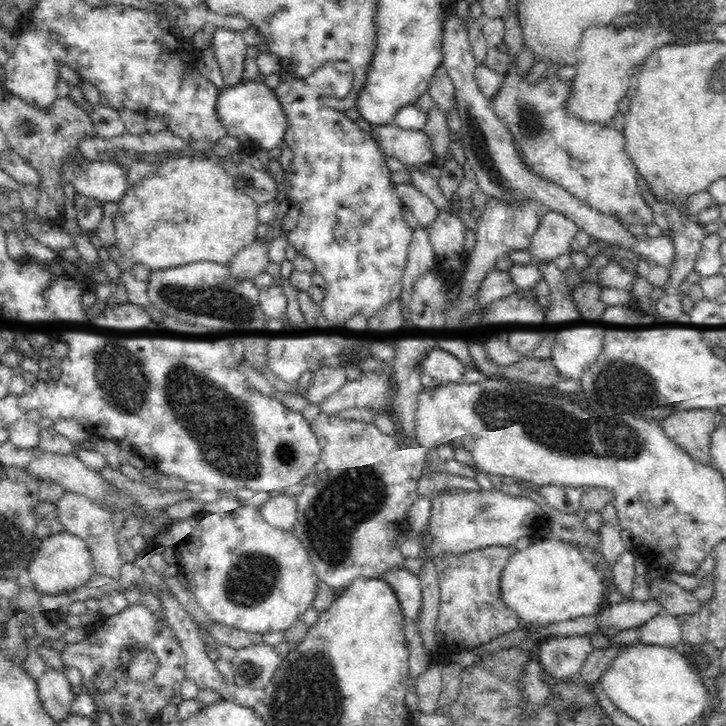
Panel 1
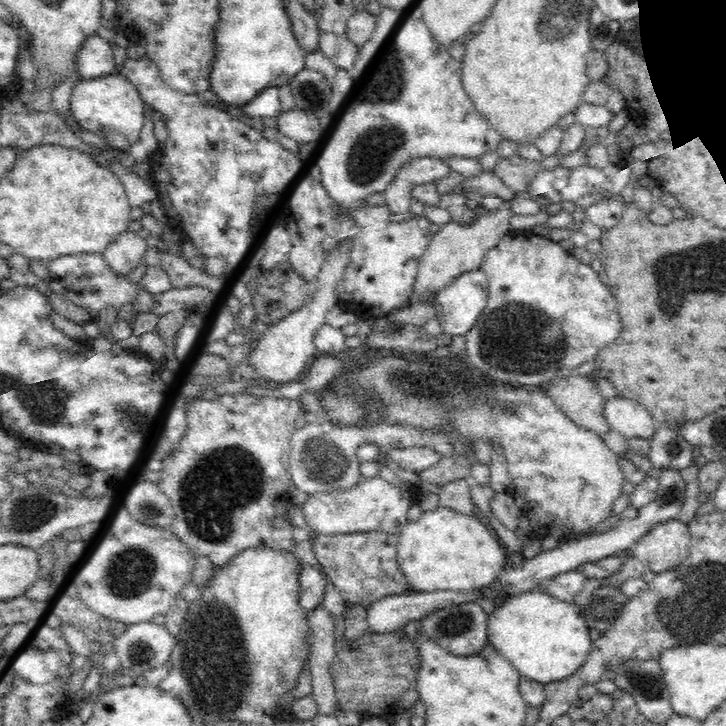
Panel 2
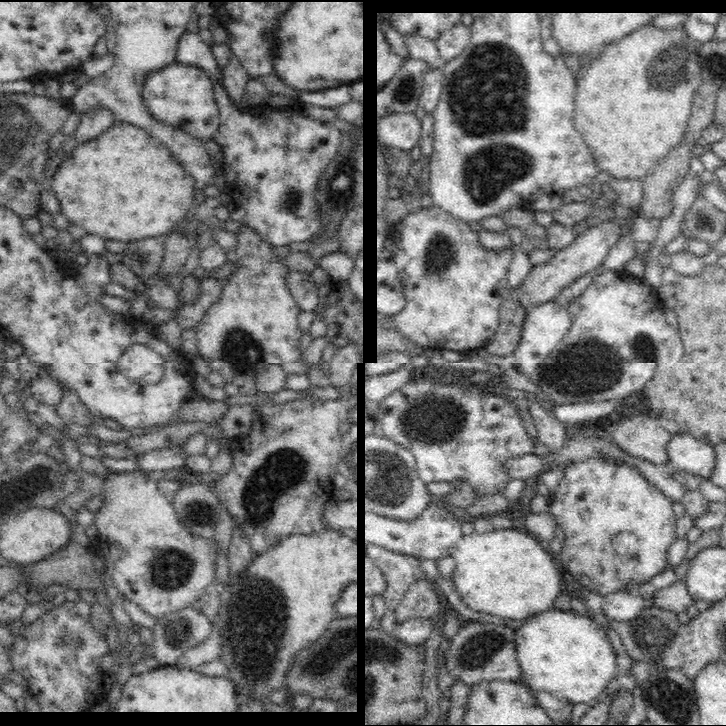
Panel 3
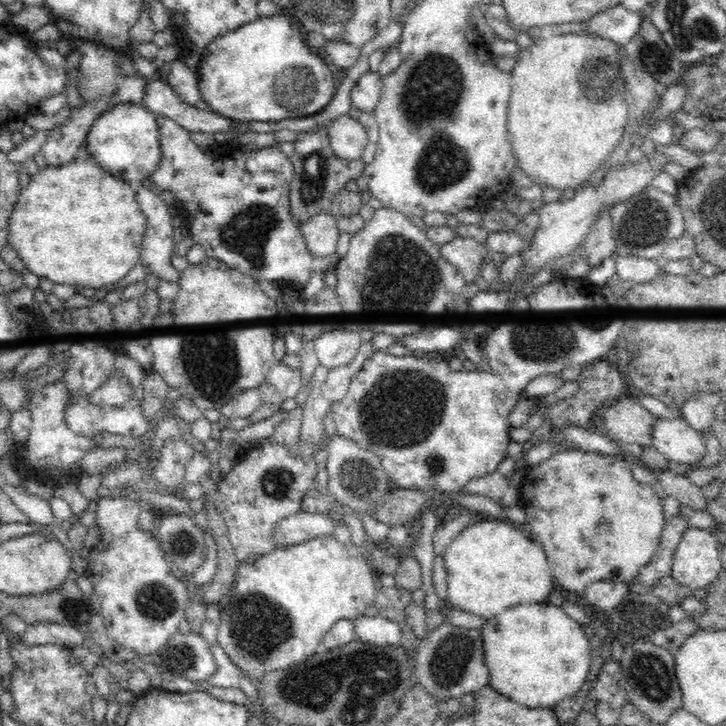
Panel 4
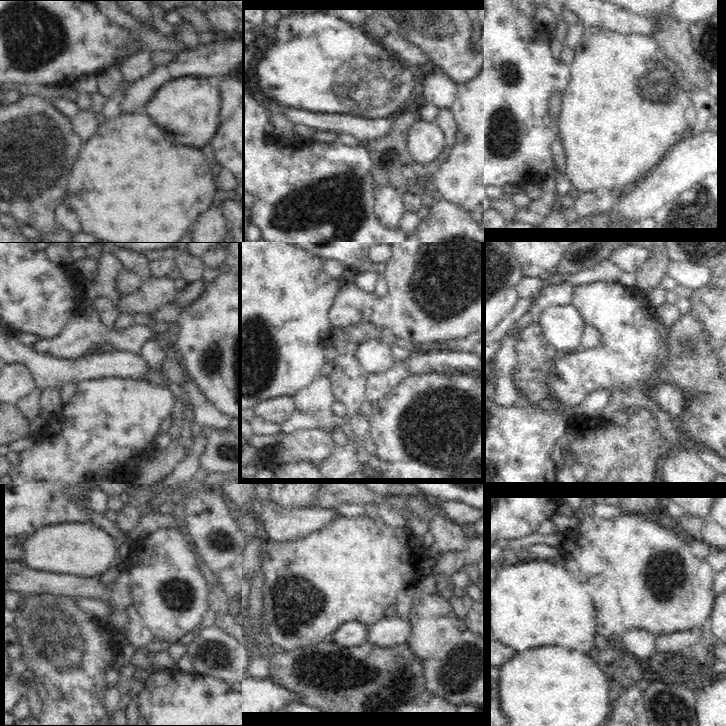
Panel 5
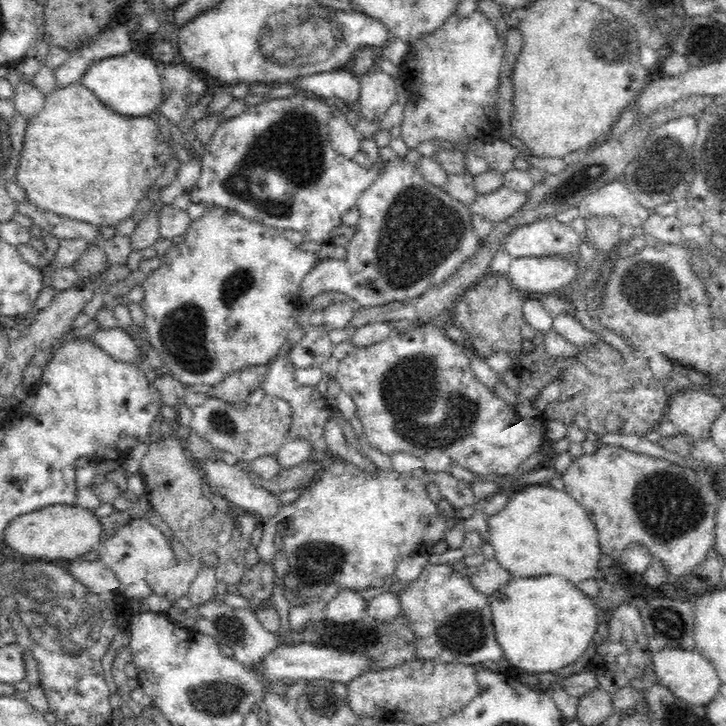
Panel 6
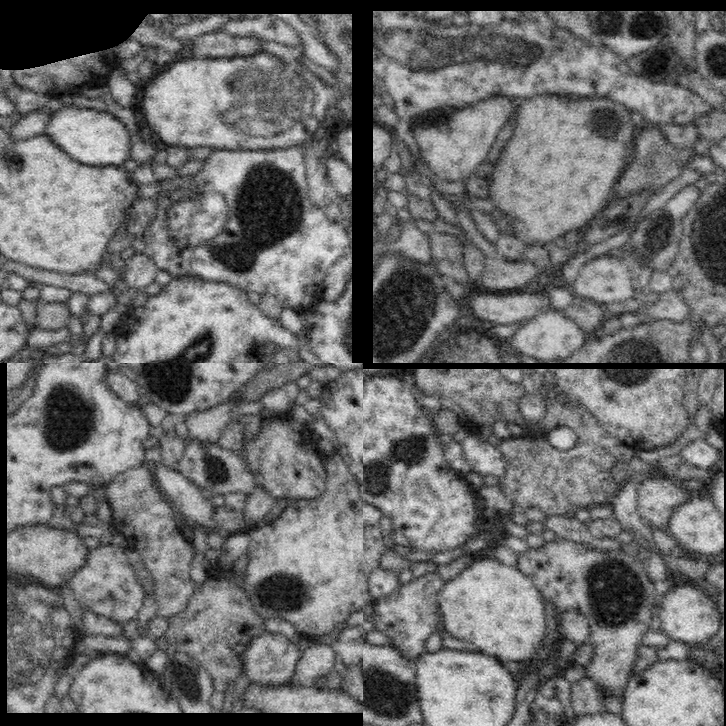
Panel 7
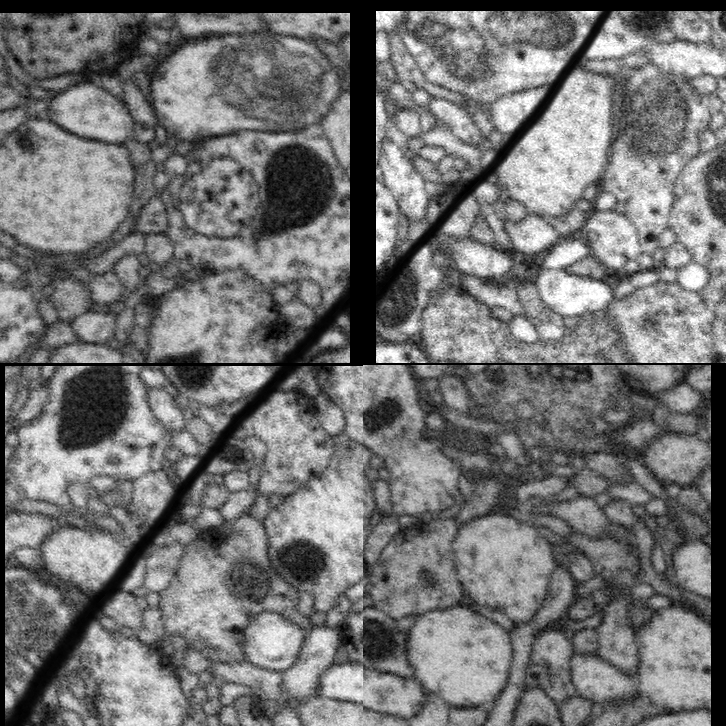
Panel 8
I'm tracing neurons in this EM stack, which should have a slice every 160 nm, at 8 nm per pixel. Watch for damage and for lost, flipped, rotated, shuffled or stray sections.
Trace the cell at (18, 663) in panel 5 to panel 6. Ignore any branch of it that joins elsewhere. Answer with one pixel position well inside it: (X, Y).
(6, 663)

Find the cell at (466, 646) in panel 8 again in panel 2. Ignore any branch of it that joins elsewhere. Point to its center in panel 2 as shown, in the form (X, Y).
(547, 641)

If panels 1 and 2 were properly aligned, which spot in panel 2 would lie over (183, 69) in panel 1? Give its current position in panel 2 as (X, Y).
(43, 61)

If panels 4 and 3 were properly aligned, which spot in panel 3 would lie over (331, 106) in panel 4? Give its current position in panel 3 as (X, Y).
(391, 93)

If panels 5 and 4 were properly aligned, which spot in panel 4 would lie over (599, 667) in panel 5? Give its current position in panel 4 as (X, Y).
(567, 625)

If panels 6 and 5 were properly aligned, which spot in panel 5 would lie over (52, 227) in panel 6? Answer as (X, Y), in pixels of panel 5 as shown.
(88, 249)

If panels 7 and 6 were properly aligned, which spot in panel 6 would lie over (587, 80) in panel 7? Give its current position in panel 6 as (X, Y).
(585, 6)

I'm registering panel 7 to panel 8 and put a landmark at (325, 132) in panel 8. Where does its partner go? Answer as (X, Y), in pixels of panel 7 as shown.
(302, 153)

